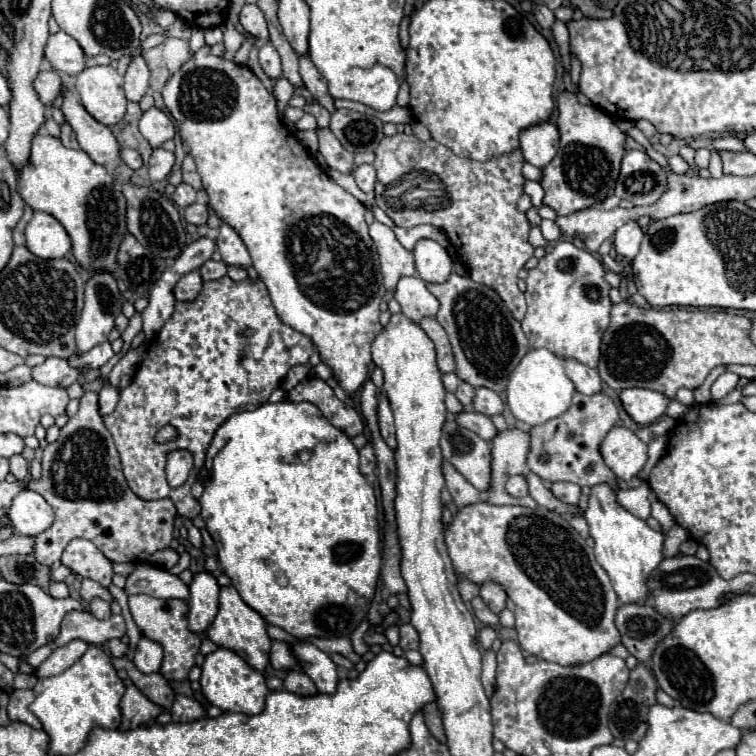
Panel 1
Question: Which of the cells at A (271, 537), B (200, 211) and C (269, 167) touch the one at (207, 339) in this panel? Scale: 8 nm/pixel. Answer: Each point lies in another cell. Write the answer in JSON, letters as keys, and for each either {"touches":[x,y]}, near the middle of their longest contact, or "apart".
{"A":{"touches":[230,416]},"B":"apart","C":{"touches":[280,318]}}

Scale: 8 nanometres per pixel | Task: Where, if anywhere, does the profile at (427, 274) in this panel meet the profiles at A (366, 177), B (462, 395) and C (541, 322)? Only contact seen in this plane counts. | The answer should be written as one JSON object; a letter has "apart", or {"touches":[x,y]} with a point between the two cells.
{"A":"apart","B":"apart","C":"apart"}

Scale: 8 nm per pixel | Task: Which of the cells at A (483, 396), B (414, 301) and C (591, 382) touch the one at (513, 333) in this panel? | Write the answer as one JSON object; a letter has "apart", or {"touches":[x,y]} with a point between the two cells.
{"A":{"touches":[487,387]},"B":{"touches":[434,297]},"C":"apart"}

